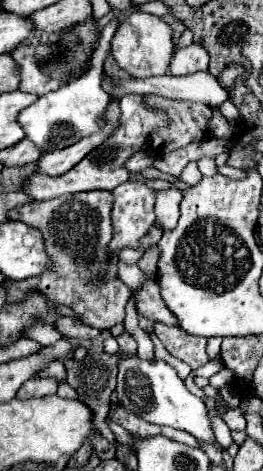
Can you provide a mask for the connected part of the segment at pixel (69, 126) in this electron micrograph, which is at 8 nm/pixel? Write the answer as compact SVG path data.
M114 19L101 30L99 45L92 55L90 71L84 77L60 87L54 93L38 97L30 107L26 107L26 109L22 109L18 113L20 127L24 129L26 137L40 151L46 153L46 151L54 151L54 149L64 149L68 145L74 145L82 137L100 131L100 127L104 123L102 115L104 115L104 111L108 107L108 95L100 87L103 65L107 51L110 50L110 42L119 25L119 20Z

